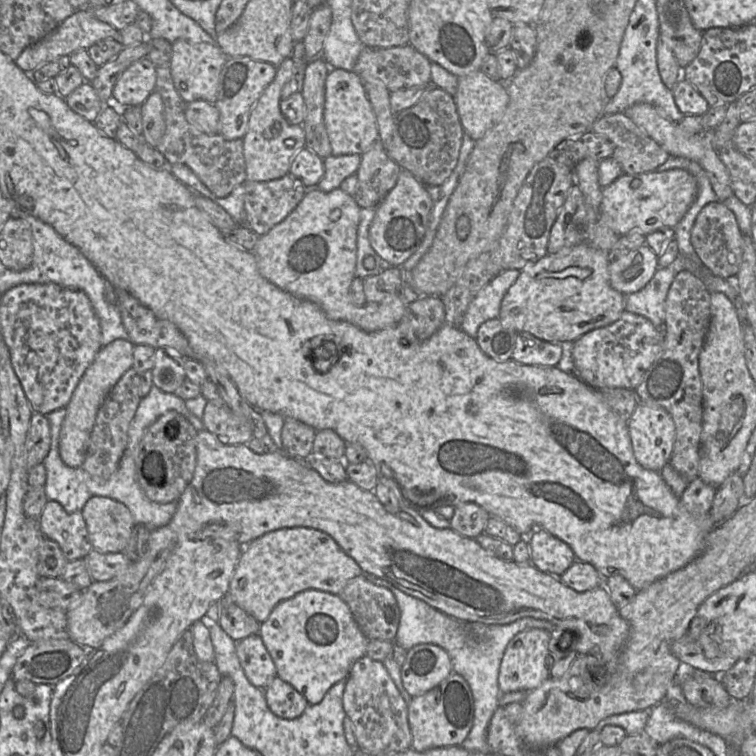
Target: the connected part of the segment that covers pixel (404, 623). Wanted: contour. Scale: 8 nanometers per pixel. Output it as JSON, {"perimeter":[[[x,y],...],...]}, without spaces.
{"perimeter":[[[369,574],[363,575],[373,585],[391,591],[397,601],[400,610],[400,621],[394,640],[396,646],[403,648],[408,653],[414,646],[433,644],[447,652],[450,657],[452,671],[467,681],[474,701],[473,726],[461,746],[469,751],[491,753],[487,742],[487,732],[490,720],[499,707],[498,675],[507,645],[514,636],[527,629],[536,628],[551,632],[555,626],[546,620],[531,617],[521,618],[505,625],[463,622],[443,614],[420,599],[405,594],[386,580]]]}

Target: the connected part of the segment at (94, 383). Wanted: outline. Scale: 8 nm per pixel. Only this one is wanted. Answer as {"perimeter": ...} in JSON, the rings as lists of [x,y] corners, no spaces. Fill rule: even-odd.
{"perimeter":[[[116,339],[101,347],[81,377],[66,406],[66,415],[59,436],[59,454],[67,466],[77,468],[83,465],[99,407],[112,387],[132,367],[134,346],[128,339]]]}

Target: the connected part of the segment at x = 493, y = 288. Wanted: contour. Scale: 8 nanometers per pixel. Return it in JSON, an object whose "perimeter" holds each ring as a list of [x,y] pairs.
{"perimeter":[[[518,269],[503,271],[480,289],[463,316],[460,328],[464,333],[475,339],[482,323],[498,318],[502,299],[519,274]]]}

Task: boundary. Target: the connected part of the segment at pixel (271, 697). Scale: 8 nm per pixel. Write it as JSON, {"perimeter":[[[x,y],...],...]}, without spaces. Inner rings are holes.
{"perimeter":[[[278,676],[267,685],[264,694],[270,710],[285,719],[301,716],[309,704],[302,694]]]}

